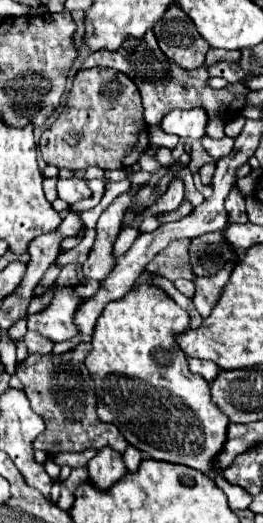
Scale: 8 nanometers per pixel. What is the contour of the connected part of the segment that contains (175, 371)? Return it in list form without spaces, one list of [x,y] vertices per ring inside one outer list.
[[[138,285],[122,299],[108,303],[98,317],[92,335],[94,349],[86,357],[86,369],[94,381],[94,393],[98,399],[96,411],[102,421],[114,423],[124,439],[144,455],[198,469],[214,479],[220,473],[214,469],[214,459],[222,453],[222,445],[226,445],[226,429],[230,421],[212,403],[210,385],[200,375],[190,373],[186,355],[174,341],[174,333],[188,329],[188,319],[188,313],[162,289],[154,285]]]

